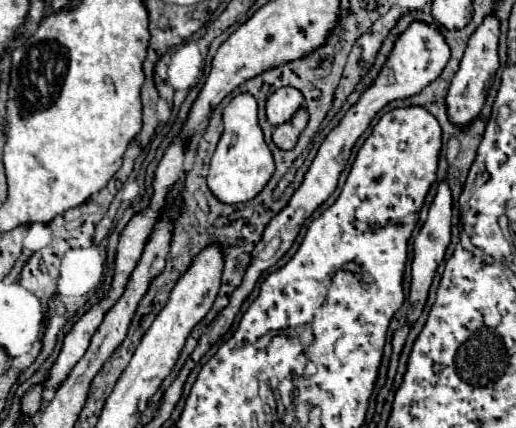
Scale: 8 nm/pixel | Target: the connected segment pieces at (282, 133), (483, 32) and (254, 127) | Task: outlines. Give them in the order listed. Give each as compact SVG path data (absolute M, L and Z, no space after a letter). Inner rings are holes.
M300 107L288 123L282 123L282 125L274 127L272 141L280 149L292 149L298 141L298 135L304 131L306 123L308 123L308 111L306 111L306 107Z
M488 13L484 17L484 23L470 35L464 57L460 61L460 69L452 79L450 91L446 95L448 105L448 117L454 123L470 123L474 117L478 117L484 99L488 95L488 89L492 85L494 73L498 69L498 39L500 39L500 19L496 19L496 13Z
M251 94L236 95L226 105L222 120L224 129L210 161L208 187L222 203L244 203L256 197L268 183L274 173L274 159L258 125L258 105Z

